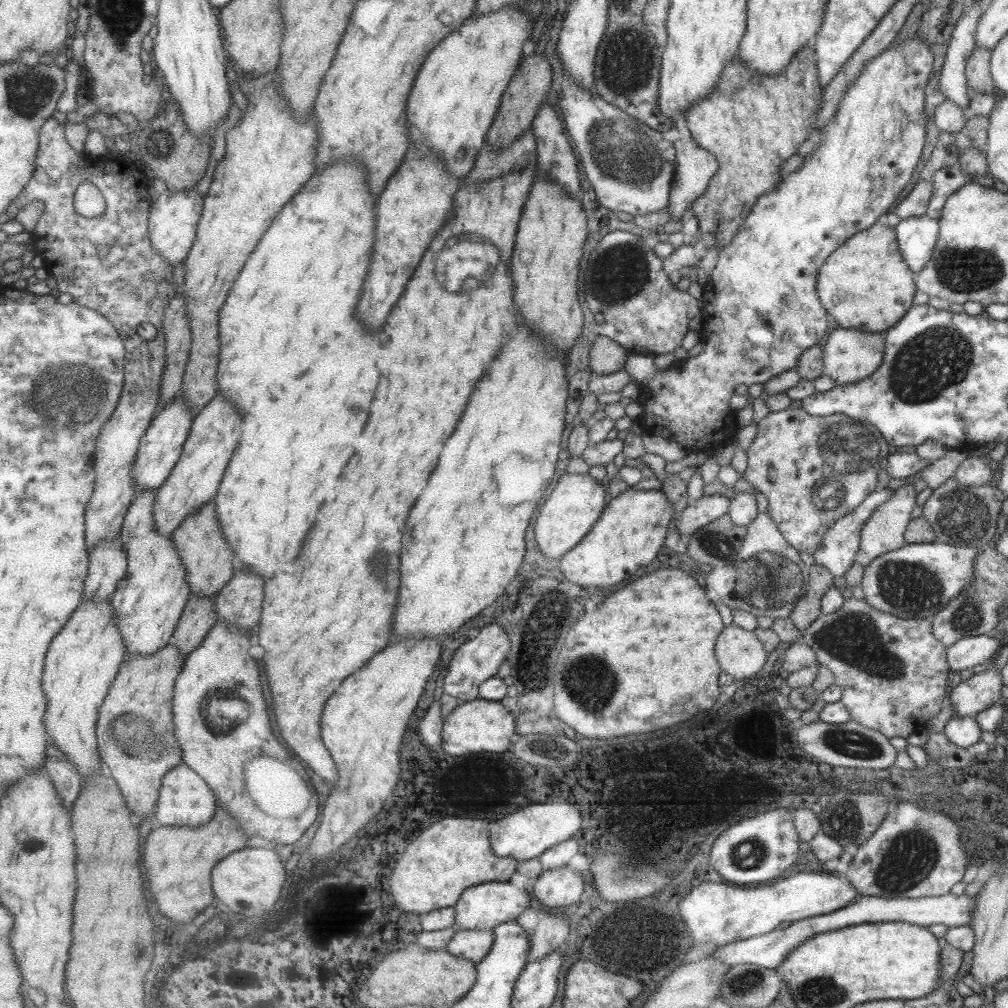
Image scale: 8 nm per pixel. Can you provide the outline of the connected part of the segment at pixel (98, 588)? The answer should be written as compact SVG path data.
M119 538L103 541L90 550L90 576L86 580L86 600L113 598L119 583L127 576L129 560Z

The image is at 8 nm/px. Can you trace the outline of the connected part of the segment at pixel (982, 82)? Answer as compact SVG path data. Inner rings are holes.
M976 45L966 60L964 74L969 91L991 93L994 84L990 76L990 50Z

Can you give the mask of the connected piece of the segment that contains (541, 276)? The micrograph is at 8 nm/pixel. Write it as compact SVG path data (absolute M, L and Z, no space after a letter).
M545 104L539 111L532 126L538 144L537 176L531 189L530 197L524 206L520 220L518 241L514 248L512 261L515 270L515 300L521 306L525 318L531 322L531 328L547 338L549 342L562 353L568 354L576 345L578 336L584 331L585 314L579 302L579 264L583 260L583 250L589 238L589 218L584 202L581 199L582 180L580 177L580 162L575 158L573 146L569 142L566 126L559 118L557 110Z

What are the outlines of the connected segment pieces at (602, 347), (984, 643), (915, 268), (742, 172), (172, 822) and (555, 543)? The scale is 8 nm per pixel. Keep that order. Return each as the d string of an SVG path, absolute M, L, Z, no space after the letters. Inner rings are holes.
M599 334L591 345L591 370L597 375L618 372L624 368L629 353L626 347Z
M990 633L985 635L966 636L965 638L960 638L951 646L946 646L946 661L952 675L955 676L958 671L964 668L971 669L978 664L983 664L984 662L994 659L1002 643L1003 641L1001 638L995 638L995 636Z
M926 214L901 219L894 227L898 249L911 272L919 272L927 262L937 241L938 232L938 220Z
M811 39L808 44L806 44L801 50L794 53L794 57L790 60L790 63L785 67L783 72L776 74L775 76L764 76L764 74L759 74L754 72L754 70L749 70L738 58L735 58L730 64L723 68L722 73L720 74L719 80L713 87L711 95L702 98L701 100L696 100L687 110L684 115L684 120L686 126L690 132L690 138L695 141L695 144L710 152L718 162L718 169L713 173L713 176L710 178L710 182L705 189L705 192L692 204L690 209L693 212L693 216L697 219L698 226L698 238L702 238L706 246L711 247L711 245L718 246L721 249L723 246L727 246L737 229L741 226L745 217L749 214L750 208L755 204L755 201L762 194L767 194L771 192L778 183L783 179L782 174L780 173L780 166L790 157L796 154L797 147L809 137L812 136L813 132L817 132L819 129L815 122L816 112L819 110L819 107L822 105L822 86L818 84L818 72L816 69L816 58L814 53L814 39Z
M187 763L176 766L163 777L160 799L155 816L163 826L203 826L214 819L219 802L211 785L196 770Z
M564 474L554 486L551 498L545 500L536 518L536 539L540 549L549 557L560 560L591 532L591 526L602 516L605 507L605 488L587 474Z

